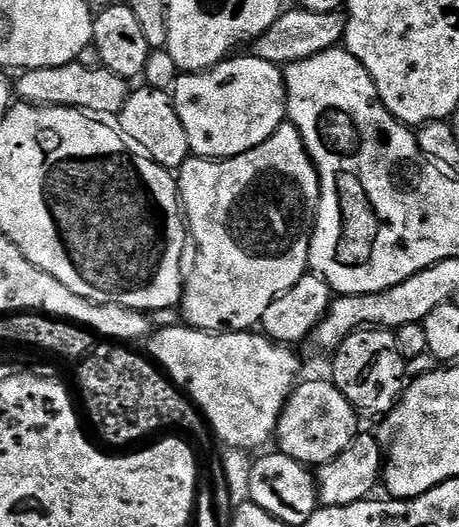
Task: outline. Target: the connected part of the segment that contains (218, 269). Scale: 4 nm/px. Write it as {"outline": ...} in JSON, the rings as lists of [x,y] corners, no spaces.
{"outline":[[[284,121],[282,125],[257,149],[249,149],[249,153],[241,153],[232,159],[201,159],[189,157],[183,166],[178,168],[179,197],[185,212],[185,218],[189,224],[189,235],[193,240],[193,247],[199,252],[195,255],[195,268],[190,268],[185,279],[183,298],[181,300],[182,322],[189,327],[195,327],[198,331],[250,331],[258,328],[263,321],[265,309],[273,305],[273,301],[285,294],[293,285],[303,280],[303,276],[309,271],[309,249],[311,248],[311,233],[316,230],[317,216],[319,214],[319,198],[323,196],[323,190],[319,184],[319,174],[315,163],[309,157],[307,146],[303,143],[301,133],[290,121]]]}

